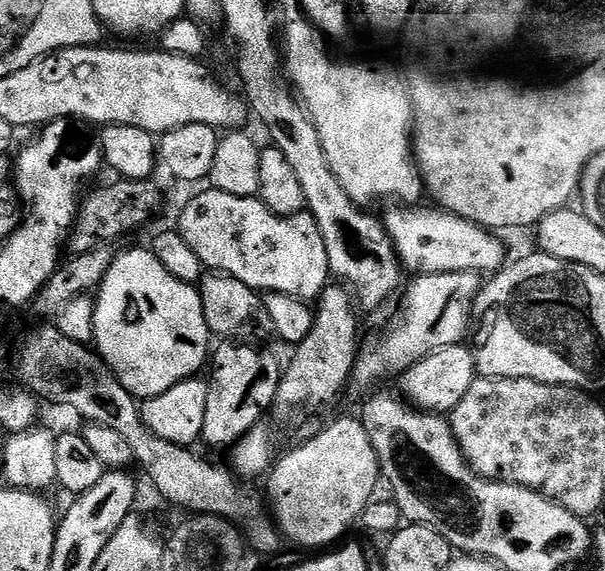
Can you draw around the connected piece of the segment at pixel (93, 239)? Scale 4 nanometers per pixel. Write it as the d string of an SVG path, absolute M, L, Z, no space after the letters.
M123 179L102 187L94 196L83 198L78 208L78 220L70 232L68 247L74 255L86 254L103 245L114 245L117 239L138 231L158 211L162 191L150 179Z

